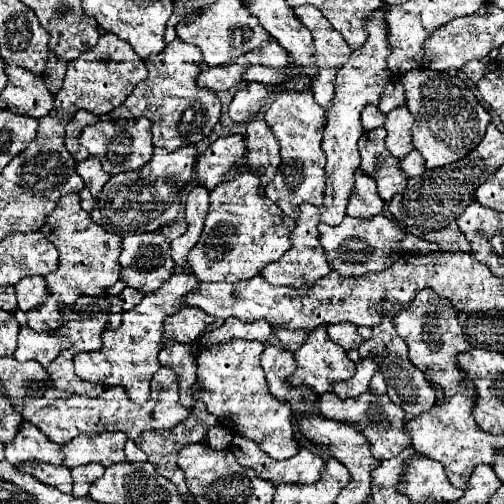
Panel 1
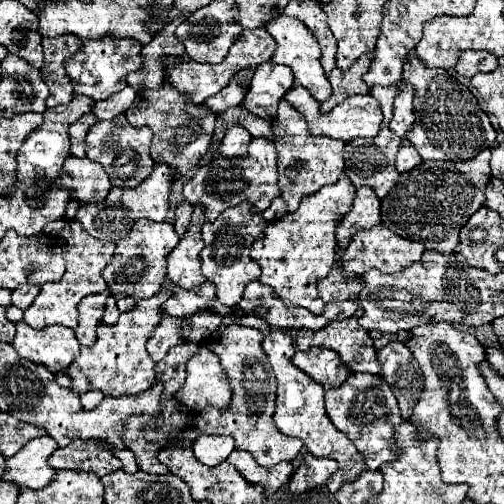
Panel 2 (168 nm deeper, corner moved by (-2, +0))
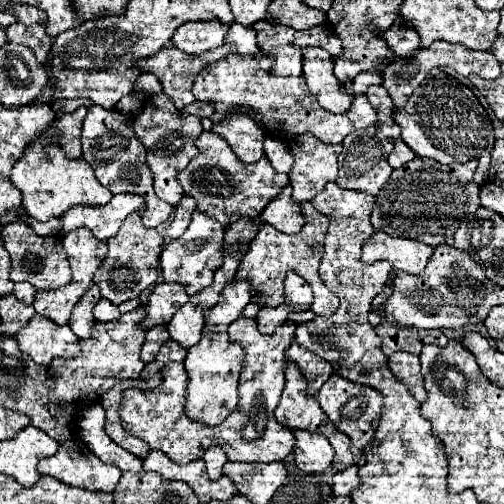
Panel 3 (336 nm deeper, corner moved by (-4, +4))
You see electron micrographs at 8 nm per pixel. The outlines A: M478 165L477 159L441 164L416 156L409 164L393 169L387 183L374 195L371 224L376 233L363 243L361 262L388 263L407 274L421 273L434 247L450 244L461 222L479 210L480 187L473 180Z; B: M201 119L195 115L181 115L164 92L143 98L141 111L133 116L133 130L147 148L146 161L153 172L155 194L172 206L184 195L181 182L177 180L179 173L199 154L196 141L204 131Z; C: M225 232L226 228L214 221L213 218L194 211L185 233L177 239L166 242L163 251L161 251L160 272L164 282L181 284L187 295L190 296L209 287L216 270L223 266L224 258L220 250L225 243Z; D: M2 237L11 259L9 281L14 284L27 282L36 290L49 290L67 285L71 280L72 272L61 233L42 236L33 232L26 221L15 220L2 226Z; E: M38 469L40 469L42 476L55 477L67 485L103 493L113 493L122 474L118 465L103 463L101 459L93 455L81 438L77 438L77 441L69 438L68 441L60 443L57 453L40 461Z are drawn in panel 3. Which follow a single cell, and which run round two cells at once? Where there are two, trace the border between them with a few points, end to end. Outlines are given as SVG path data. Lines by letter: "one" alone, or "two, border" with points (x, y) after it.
A: two, border (376, 232), (383, 230), (392, 236), (418, 239), (433, 247)
B: one
C: one
D: one
E: one

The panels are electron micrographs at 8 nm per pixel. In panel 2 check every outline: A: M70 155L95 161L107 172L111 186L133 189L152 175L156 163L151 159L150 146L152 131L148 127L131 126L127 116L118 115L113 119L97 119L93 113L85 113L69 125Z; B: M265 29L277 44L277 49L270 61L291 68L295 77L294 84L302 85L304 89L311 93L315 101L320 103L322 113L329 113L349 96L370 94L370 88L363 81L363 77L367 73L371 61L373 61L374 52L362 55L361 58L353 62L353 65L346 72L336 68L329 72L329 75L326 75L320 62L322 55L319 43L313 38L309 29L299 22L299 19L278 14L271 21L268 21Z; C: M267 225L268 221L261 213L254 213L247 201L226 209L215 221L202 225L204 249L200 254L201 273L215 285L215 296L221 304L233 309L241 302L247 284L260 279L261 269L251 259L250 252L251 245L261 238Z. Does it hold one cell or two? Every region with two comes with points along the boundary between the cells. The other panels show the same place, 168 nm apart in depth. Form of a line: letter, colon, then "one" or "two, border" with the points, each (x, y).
A: two, border (96, 118), (84, 136), (86, 155)
B: two, border (328, 75), (327, 80), (331, 87), (331, 93), (320, 104)
C: one

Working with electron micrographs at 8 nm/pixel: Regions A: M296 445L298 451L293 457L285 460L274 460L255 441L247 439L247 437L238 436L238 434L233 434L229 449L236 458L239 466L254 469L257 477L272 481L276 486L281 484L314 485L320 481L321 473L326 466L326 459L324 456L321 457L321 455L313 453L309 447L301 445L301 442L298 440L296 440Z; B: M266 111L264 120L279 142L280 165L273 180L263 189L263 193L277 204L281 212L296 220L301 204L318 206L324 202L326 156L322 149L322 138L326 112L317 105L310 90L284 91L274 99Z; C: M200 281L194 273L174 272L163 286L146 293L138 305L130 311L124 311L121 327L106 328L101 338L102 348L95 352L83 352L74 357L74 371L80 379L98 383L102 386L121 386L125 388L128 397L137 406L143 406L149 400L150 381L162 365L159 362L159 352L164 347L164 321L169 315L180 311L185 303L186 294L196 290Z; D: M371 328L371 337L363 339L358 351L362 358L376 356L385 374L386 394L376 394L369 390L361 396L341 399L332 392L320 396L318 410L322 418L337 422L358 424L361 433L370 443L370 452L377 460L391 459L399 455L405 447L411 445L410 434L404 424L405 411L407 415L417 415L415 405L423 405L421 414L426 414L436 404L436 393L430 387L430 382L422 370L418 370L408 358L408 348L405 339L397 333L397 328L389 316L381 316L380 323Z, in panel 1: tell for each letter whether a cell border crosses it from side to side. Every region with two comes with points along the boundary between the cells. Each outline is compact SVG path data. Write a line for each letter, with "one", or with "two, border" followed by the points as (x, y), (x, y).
A: one
B: one
C: one
D: two, border (385, 394), (395, 403), (405, 410)

